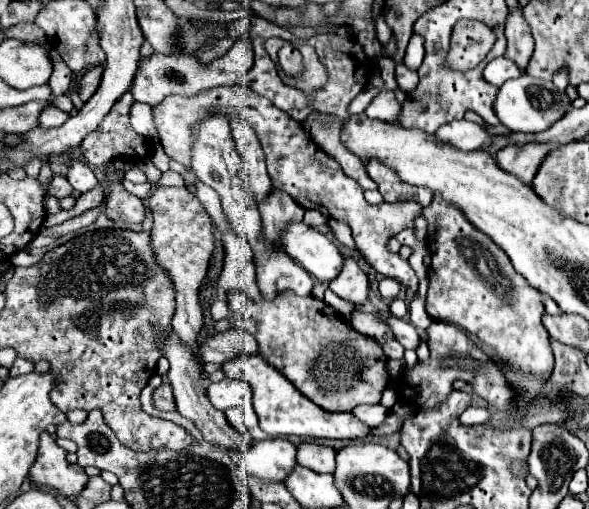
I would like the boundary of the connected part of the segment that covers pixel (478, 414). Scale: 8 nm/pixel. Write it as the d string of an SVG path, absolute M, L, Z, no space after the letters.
M469 407L463 415L461 415L461 423L463 425L481 425L489 419L489 411L487 409L477 409L477 407Z

